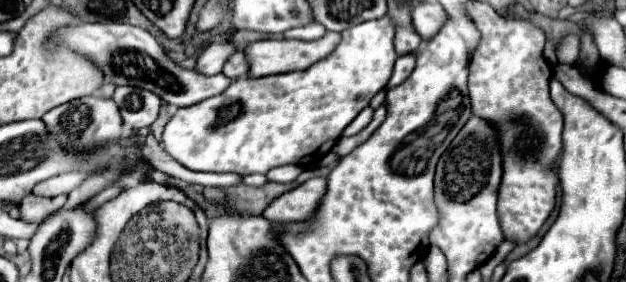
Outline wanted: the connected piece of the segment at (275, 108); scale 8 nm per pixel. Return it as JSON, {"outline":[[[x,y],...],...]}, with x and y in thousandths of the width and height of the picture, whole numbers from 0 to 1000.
{"outline":[[[621,57],[596,71],[596,78],[577,78],[577,92],[561,92],[558,106],[548,113],[548,135],[542,149],[542,163],[532,177],[532,191],[526,191],[526,206],[516,206],[513,220],[503,220],[497,241],[484,248],[484,255],[458,255],[458,262],[442,262],[442,270],[423,270],[423,277],[379,277],[369,291],[369,305],[334,355],[324,355],[318,369],[299,376],[299,383],[286,383],[280,397],[280,411],[267,433],[264,461],[260,461],[260,489],[257,511],[267,532],[267,546],[273,560],[280,560],[283,574],[289,574],[296,596],[302,603],[318,603],[318,610],[382,610],[382,617],[427,617],[433,596],[439,589],[452,589],[452,582],[478,582],[478,589],[494,589],[506,567],[513,567],[542,496],[548,454],[589,369],[589,355],[612,312],[618,305],[625,262],[628,262],[628,220],[634,213],[634,184],[628,163],[628,85],[621,71]]]}

